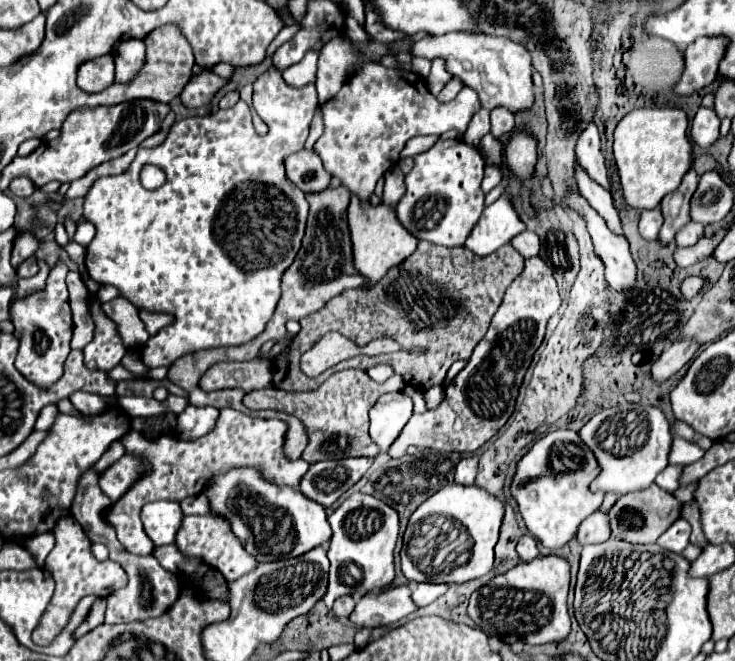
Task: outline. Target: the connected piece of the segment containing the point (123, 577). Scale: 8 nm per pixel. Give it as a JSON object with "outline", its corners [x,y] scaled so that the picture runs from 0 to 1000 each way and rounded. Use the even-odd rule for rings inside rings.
{"outline":[[[99,782],[80,785],[72,800],[72,809],[75,809],[78,821],[75,821],[75,831],[69,834],[69,843],[64,843],[61,861],[72,870],[72,876],[78,882],[78,891],[75,891],[78,906],[69,909],[69,915],[64,918],[64,927],[59,930],[59,939],[48,952],[50,973],[69,973],[86,955],[86,949],[94,939],[94,930],[102,924],[102,918],[113,906],[113,900],[143,903],[151,894],[170,888],[174,880],[173,868],[165,855],[140,855],[124,840],[124,818],[118,815],[116,803]],[[80,797],[86,797],[86,800],[80,803]]]}

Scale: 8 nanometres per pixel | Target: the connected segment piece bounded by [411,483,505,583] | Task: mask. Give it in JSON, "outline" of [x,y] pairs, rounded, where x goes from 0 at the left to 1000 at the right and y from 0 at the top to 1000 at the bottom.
{"outline":[[[614,731],[614,734],[605,734],[603,740],[597,740],[589,752],[584,752],[576,764],[567,767],[567,773],[559,782],[559,794],[570,791],[573,785],[586,782],[586,779],[603,779],[608,785],[619,785],[619,788],[630,791],[630,797],[635,800],[635,806],[644,818],[638,849],[633,855],[619,858],[614,867],[608,867],[603,879],[605,882],[633,882],[633,879],[652,876],[652,873],[663,870],[671,858],[671,828],[679,815],[679,797],[682,797],[682,788],[684,788],[684,779],[687,779],[684,758],[679,758],[673,749],[663,746],[660,740],[654,740],[649,734]]]}

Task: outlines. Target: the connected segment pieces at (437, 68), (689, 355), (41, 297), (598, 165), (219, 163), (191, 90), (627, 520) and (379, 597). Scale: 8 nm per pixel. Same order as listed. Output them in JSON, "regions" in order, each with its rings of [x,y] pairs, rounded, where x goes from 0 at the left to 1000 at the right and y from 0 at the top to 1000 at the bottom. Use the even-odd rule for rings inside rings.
{"regions":[[[[589,92],[589,101],[586,101],[586,110],[581,116],[581,135],[595,147],[597,138],[603,135],[605,123],[611,123],[614,113],[603,104],[603,92]]],[[[927,513],[924,519],[916,519],[907,531],[902,531],[897,546],[891,546],[891,555],[886,558],[888,573],[905,576],[913,567],[918,567],[932,549],[937,549],[943,543],[943,537],[948,534],[951,525],[954,522],[948,516],[940,516],[940,513]]],[[[78,395],[69,404],[64,419],[64,434],[50,440],[34,452],[15,458],[15,486],[20,492],[20,510],[26,513],[26,534],[20,543],[23,561],[37,570],[42,579],[53,585],[72,582],[86,567],[86,549],[97,534],[97,504],[99,504],[99,483],[94,464],[94,443],[88,431],[91,401]]],[[[804,186],[788,204],[785,241],[788,241],[788,250],[799,259],[799,265],[810,277],[815,277],[826,289],[831,289],[831,277],[829,277],[829,268],[826,268],[826,250],[823,250],[823,238],[818,231],[818,213],[815,213],[815,198],[812,198],[810,186]]],[[[371,101],[358,110],[347,129],[347,162],[366,192],[363,204],[355,207],[347,201],[339,162],[331,153],[314,165],[298,165],[290,174],[249,180],[230,195],[219,219],[189,225],[173,262],[135,271],[116,298],[113,328],[129,340],[129,359],[116,389],[124,422],[137,431],[159,434],[167,449],[189,467],[222,470],[241,480],[235,492],[222,495],[186,528],[192,546],[203,558],[230,555],[252,534],[268,531],[271,525],[312,525],[347,513],[369,483],[382,443],[382,416],[407,380],[420,307],[415,292],[390,271],[388,241],[415,219],[426,171],[434,159],[431,141],[426,129],[412,135],[393,132]],[[192,244],[203,244],[224,262],[227,271],[216,286],[200,289],[192,283]]],[[[286,106],[260,116],[260,123],[252,129],[245,148],[256,163],[271,163],[283,157],[287,150],[310,126],[310,120],[302,118]]],[[[891,731],[880,740],[864,743],[864,746],[853,746],[848,752],[842,752],[842,758],[834,764],[834,770],[829,773],[829,791],[831,791],[831,806],[848,818],[856,821],[891,821],[894,812],[899,806],[905,806],[924,782],[927,782],[927,761],[907,743],[902,743],[899,737],[894,737]]],[[[548,885],[548,888],[521,891],[521,894],[505,894],[494,900],[475,936],[488,952],[518,949],[554,933],[565,921],[567,918],[559,909],[559,891]]]]}

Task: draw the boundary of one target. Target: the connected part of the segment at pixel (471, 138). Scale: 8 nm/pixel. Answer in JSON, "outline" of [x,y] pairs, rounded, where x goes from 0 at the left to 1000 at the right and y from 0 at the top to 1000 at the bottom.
{"outline":[[[652,165],[641,180],[641,189],[635,192],[635,198],[630,204],[630,213],[638,216],[638,219],[652,219],[652,213],[660,201],[665,201],[665,168]]]}

